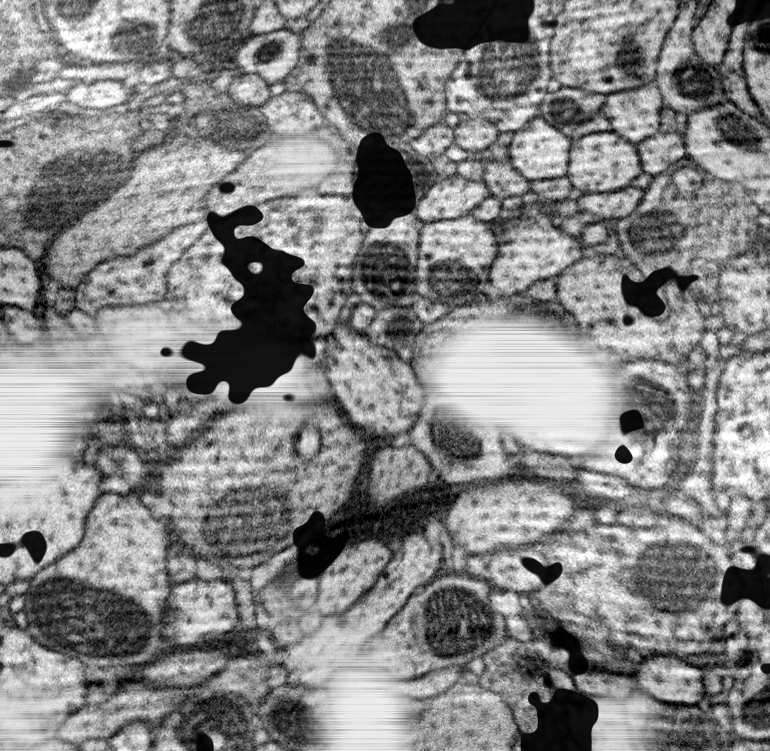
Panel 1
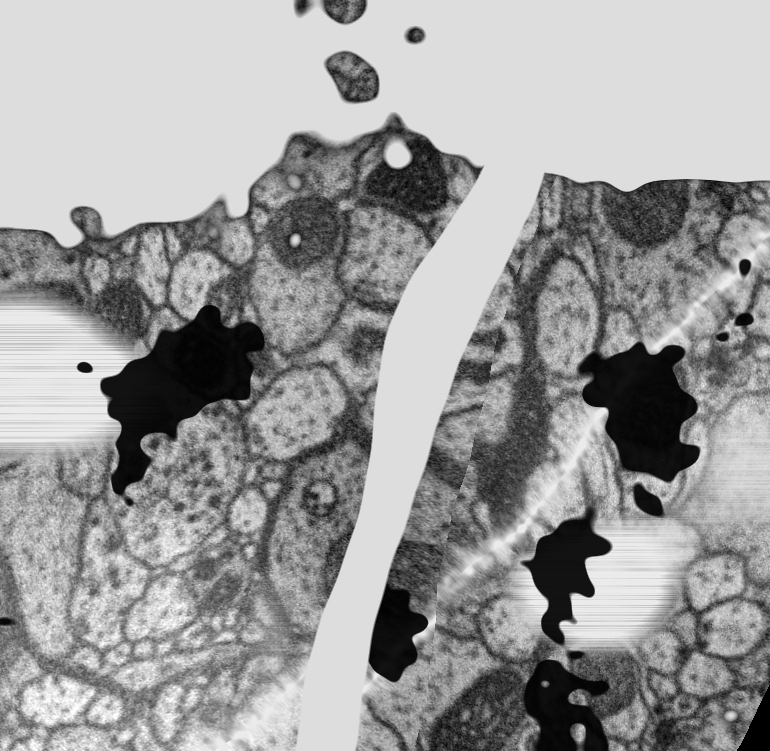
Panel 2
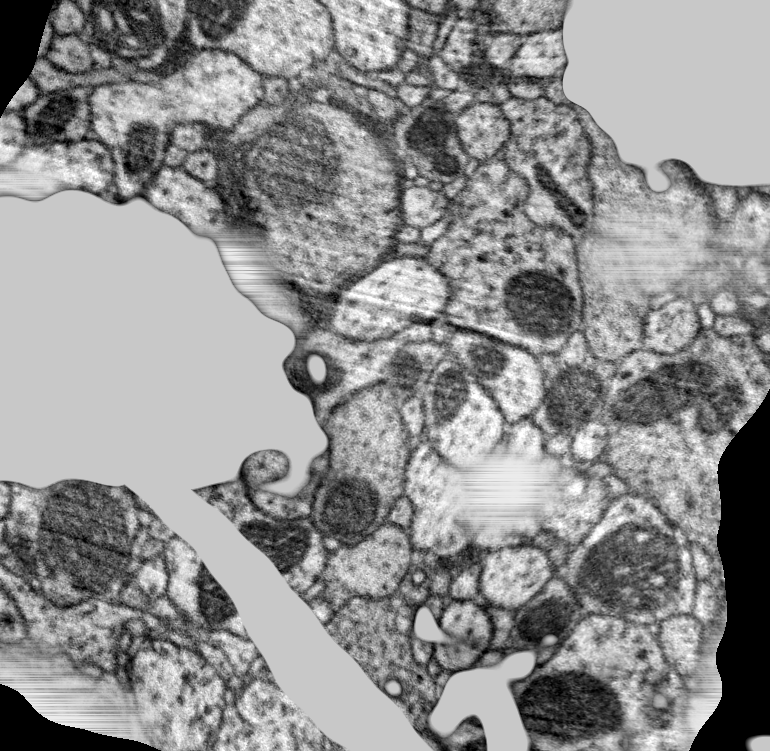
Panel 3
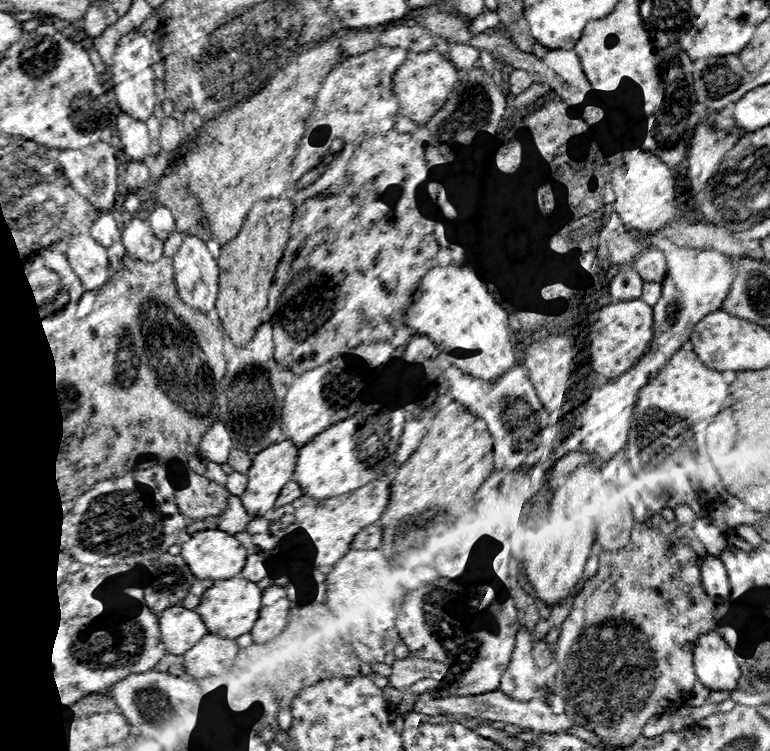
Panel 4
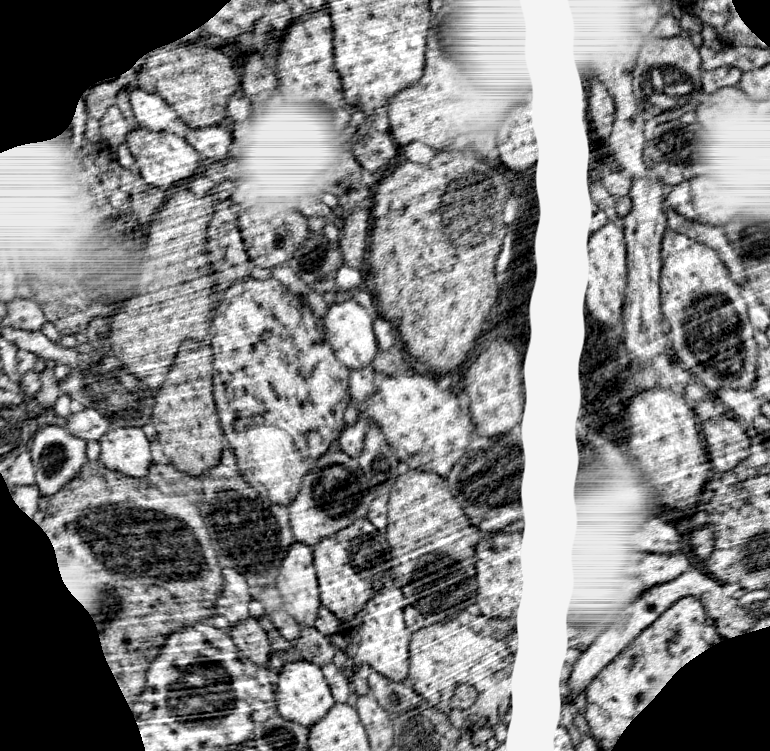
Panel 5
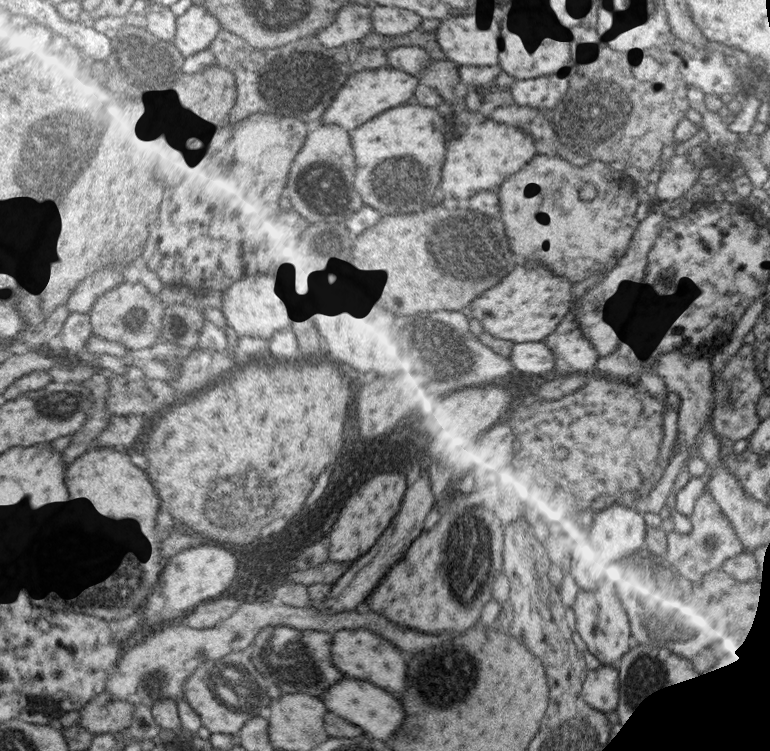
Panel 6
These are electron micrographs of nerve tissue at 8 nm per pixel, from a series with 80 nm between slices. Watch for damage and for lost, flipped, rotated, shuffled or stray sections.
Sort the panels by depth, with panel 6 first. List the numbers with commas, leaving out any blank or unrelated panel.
6, 5, 1, 2, 4, 3

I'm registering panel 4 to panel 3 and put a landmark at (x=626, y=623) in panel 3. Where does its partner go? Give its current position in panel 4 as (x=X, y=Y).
(x=101, y=568)

